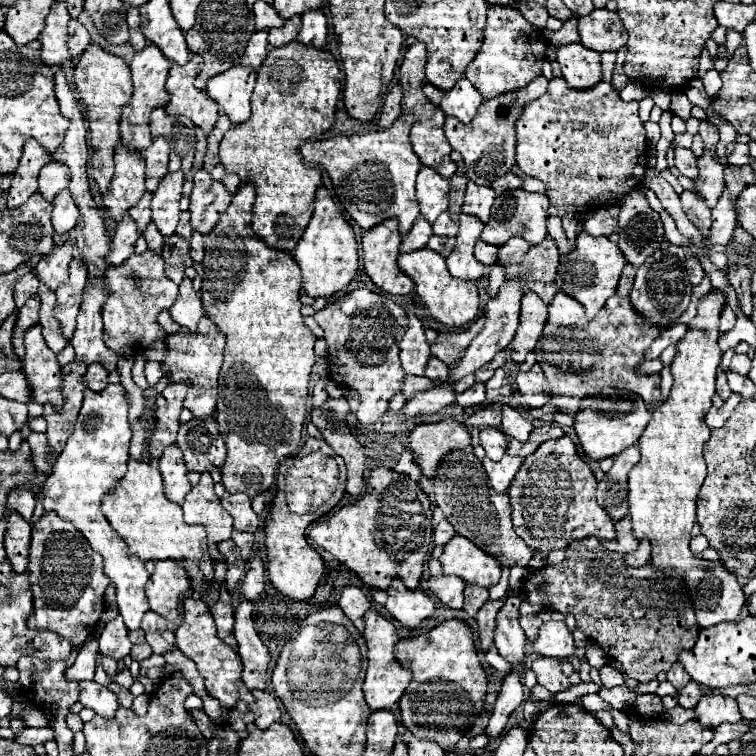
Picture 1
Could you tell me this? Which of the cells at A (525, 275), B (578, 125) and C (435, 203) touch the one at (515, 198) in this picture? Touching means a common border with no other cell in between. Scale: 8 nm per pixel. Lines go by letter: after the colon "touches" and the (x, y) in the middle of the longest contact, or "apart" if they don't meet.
A: touches (525, 240)
B: touches (548, 203)
C: apart

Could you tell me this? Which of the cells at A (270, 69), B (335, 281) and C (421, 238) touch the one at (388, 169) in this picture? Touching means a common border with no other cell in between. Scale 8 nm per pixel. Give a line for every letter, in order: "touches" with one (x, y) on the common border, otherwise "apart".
A: touches (302, 154)
B: touches (336, 200)
C: touches (412, 226)

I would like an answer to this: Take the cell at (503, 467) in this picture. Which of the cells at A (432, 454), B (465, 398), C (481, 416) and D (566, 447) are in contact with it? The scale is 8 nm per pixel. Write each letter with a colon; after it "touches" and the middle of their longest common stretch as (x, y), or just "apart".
A: apart
B: apart
C: apart
D: touches (515, 475)

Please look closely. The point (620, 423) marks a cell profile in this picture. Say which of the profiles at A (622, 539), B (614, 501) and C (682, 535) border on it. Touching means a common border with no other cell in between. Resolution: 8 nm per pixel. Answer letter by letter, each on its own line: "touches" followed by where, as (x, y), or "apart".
A: apart
B: touches (624, 449)
C: touches (644, 429)

